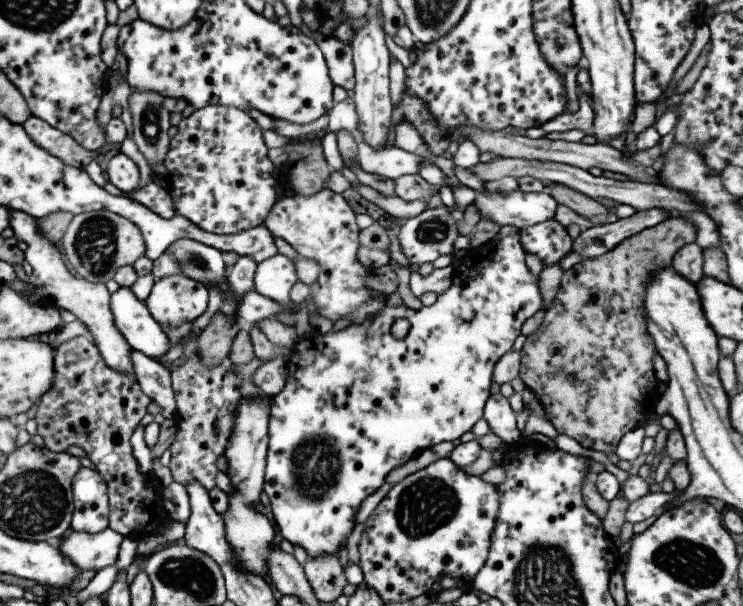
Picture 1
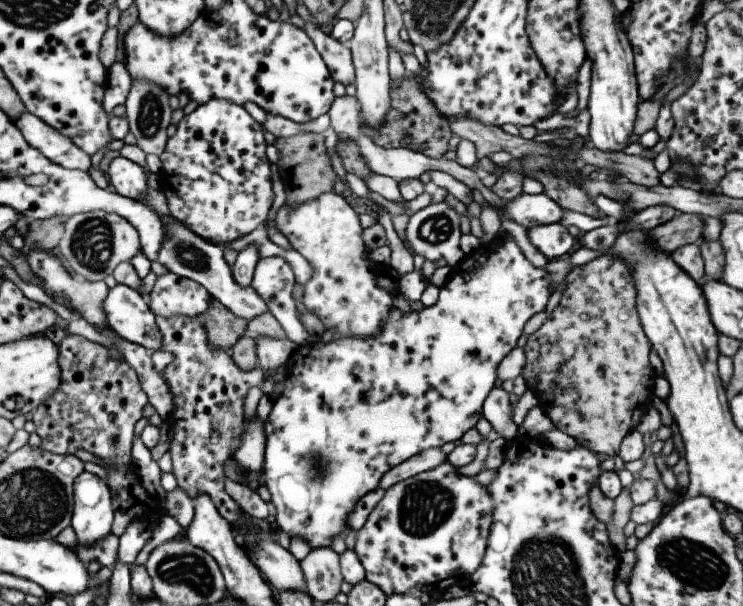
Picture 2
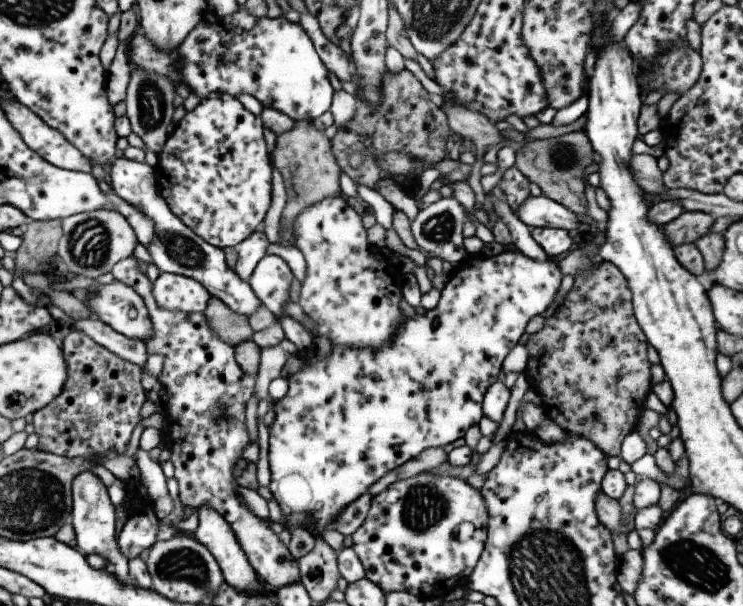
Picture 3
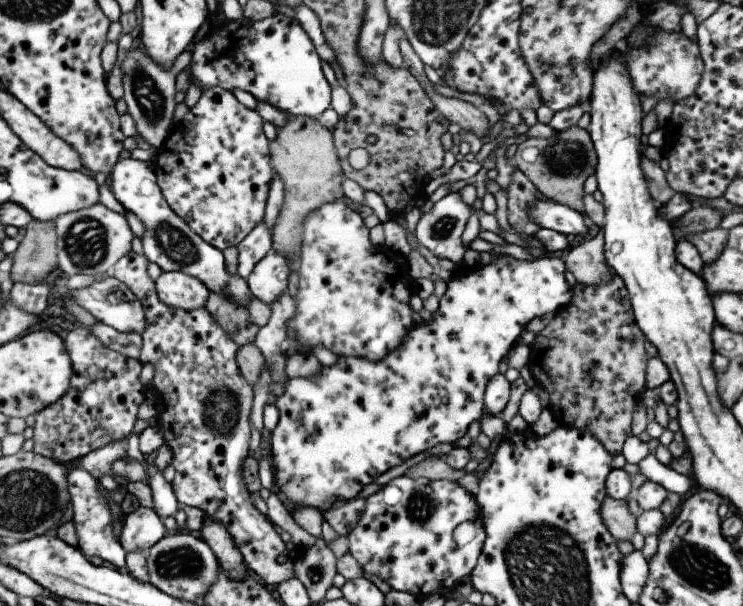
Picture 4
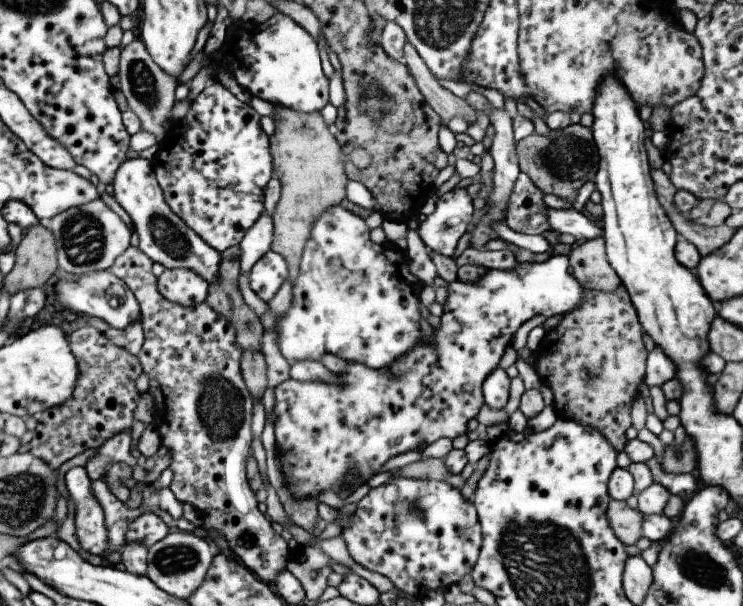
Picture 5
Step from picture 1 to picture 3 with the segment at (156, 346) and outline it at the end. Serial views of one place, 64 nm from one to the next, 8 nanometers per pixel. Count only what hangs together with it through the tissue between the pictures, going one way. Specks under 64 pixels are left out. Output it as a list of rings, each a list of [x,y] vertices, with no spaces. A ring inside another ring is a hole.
[[[113,281],[101,285],[90,295],[82,293],[82,302],[100,322],[129,339],[145,341],[151,324],[142,299],[125,284]]]

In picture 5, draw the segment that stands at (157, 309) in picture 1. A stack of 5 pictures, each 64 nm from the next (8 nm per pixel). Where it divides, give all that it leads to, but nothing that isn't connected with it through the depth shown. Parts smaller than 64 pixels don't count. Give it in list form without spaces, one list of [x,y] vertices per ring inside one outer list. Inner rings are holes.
[[[185,268],[163,269],[157,277],[157,292],[171,304],[189,308],[201,304],[207,296],[207,282]]]

